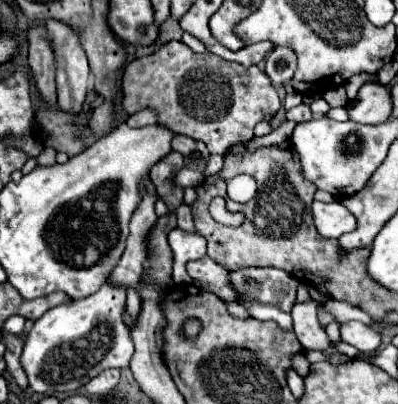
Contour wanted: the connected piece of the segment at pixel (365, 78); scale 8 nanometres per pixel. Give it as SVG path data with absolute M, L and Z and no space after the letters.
M368 73L352 75L352 77L350 77L350 79L344 83L344 89L346 89L346 93L348 93L348 99L352 101L352 99L356 97L358 89L360 89L364 83L368 83L368 81L378 81L378 79L376 79L376 75L368 75Z

